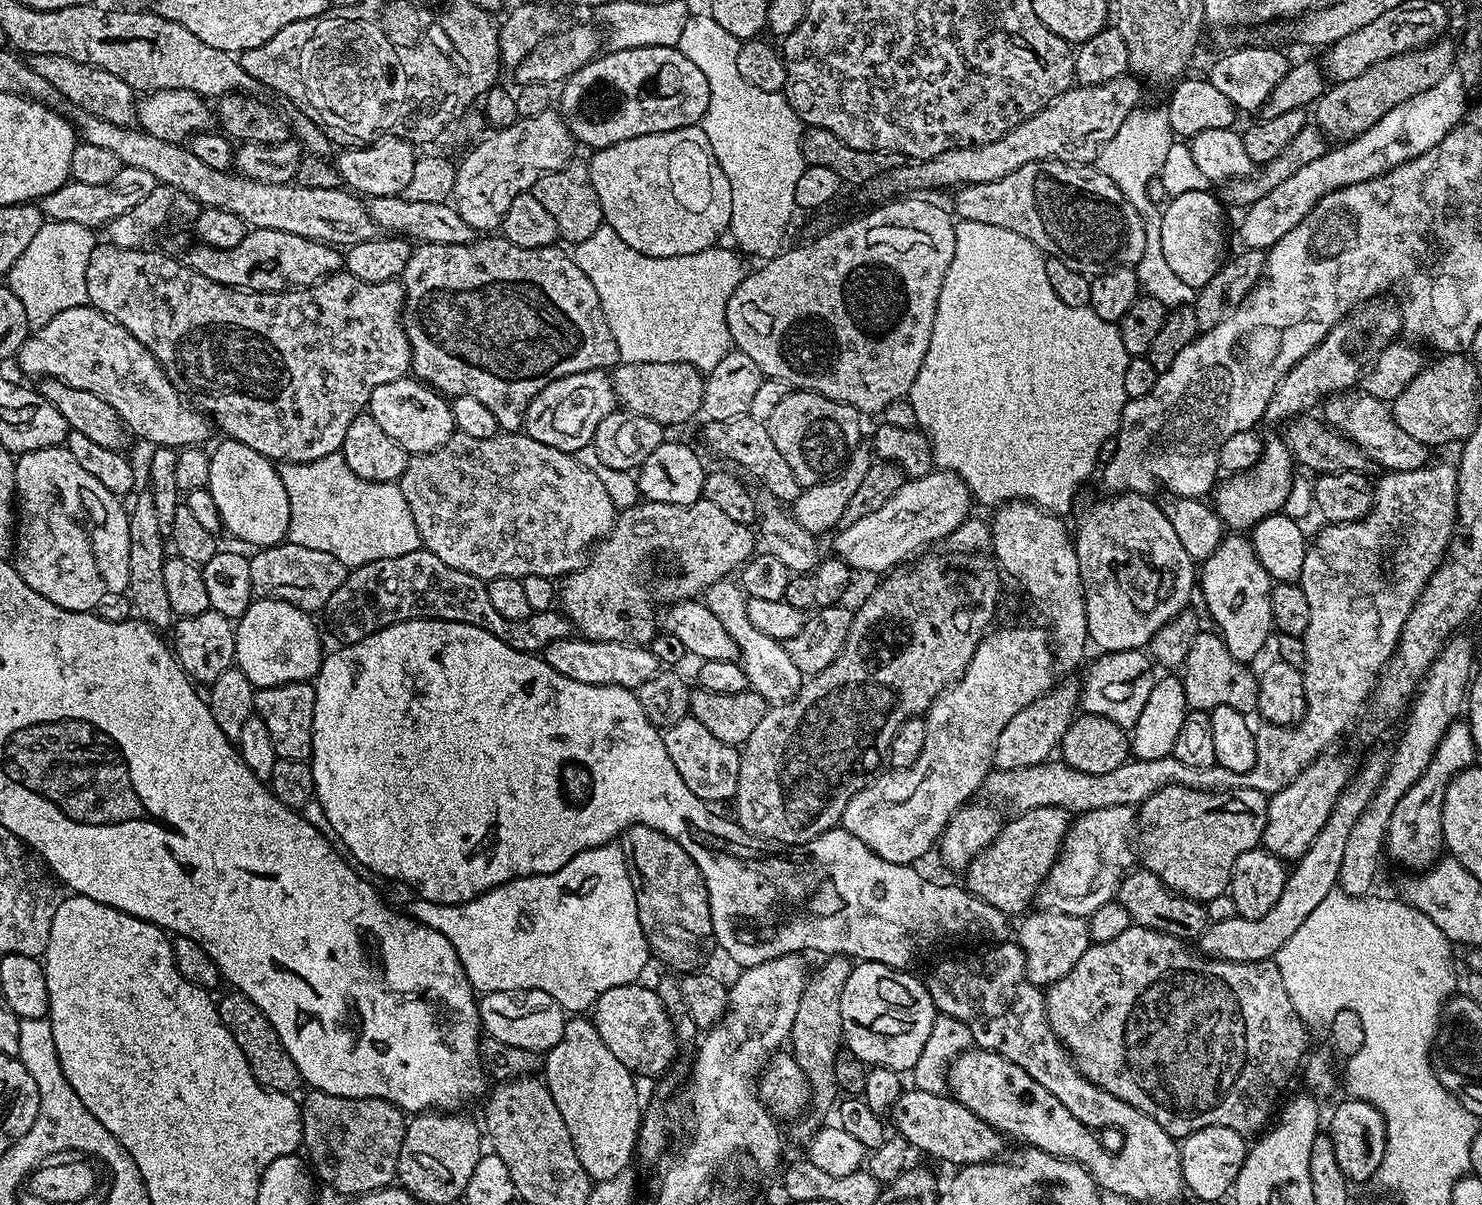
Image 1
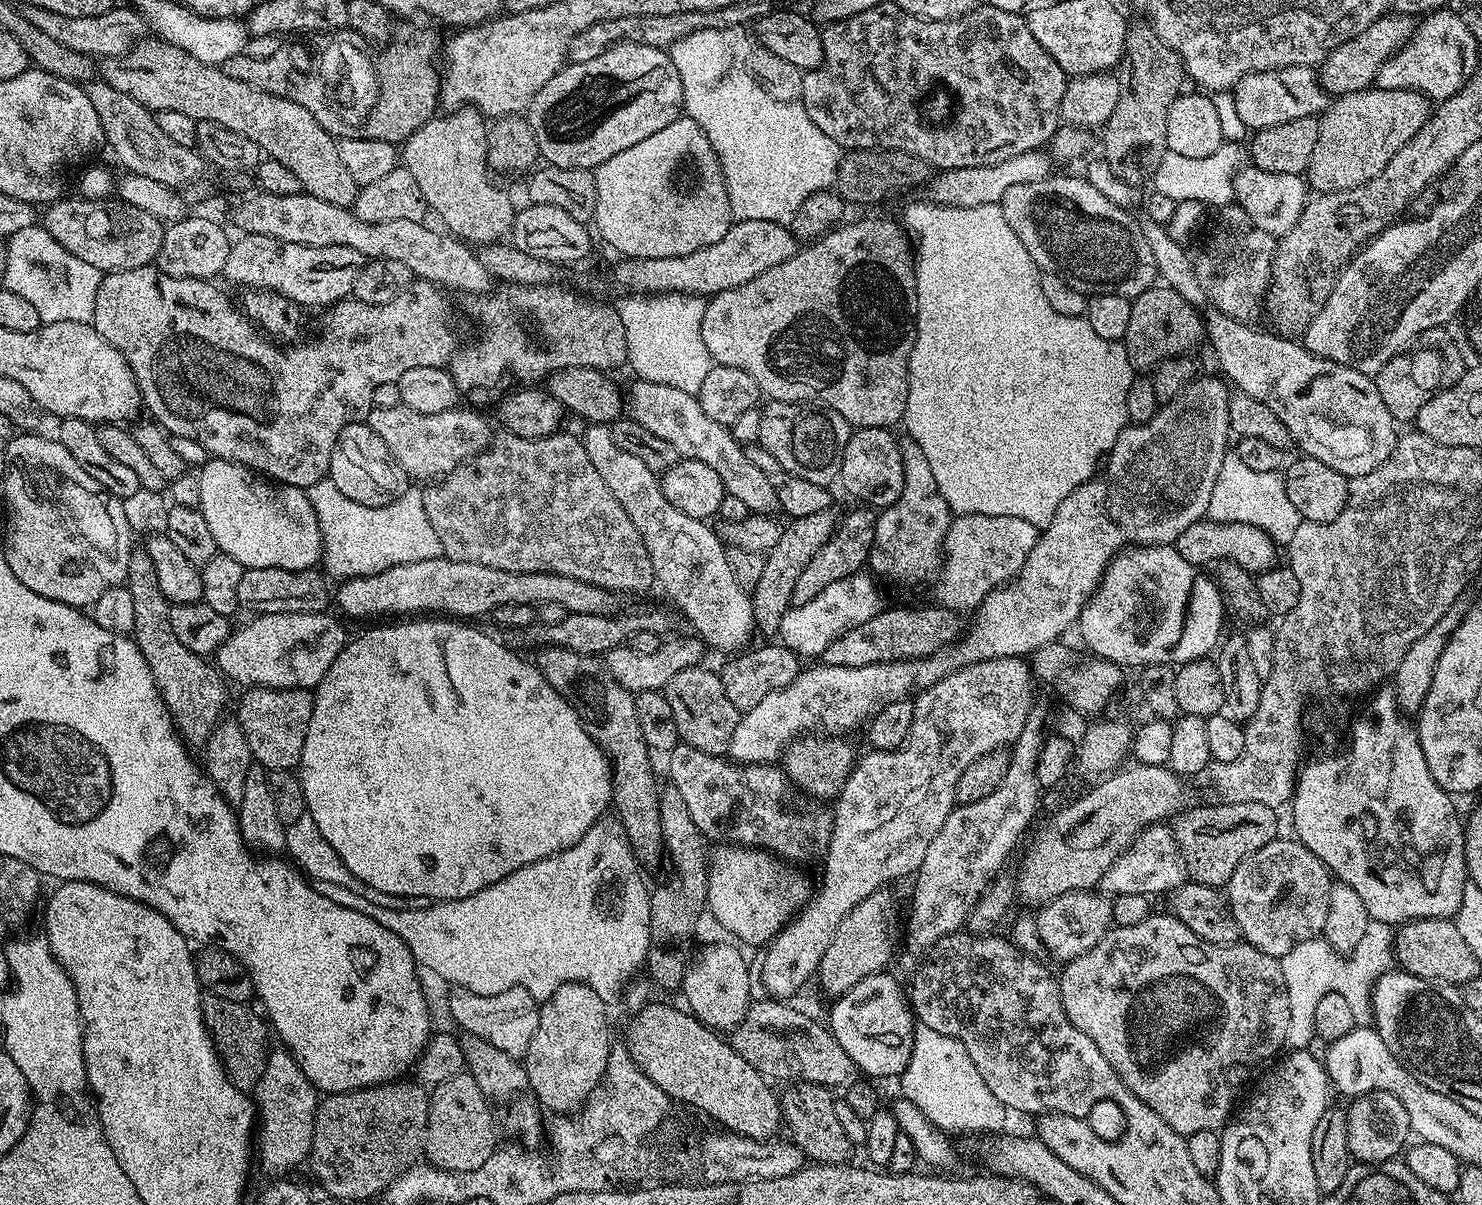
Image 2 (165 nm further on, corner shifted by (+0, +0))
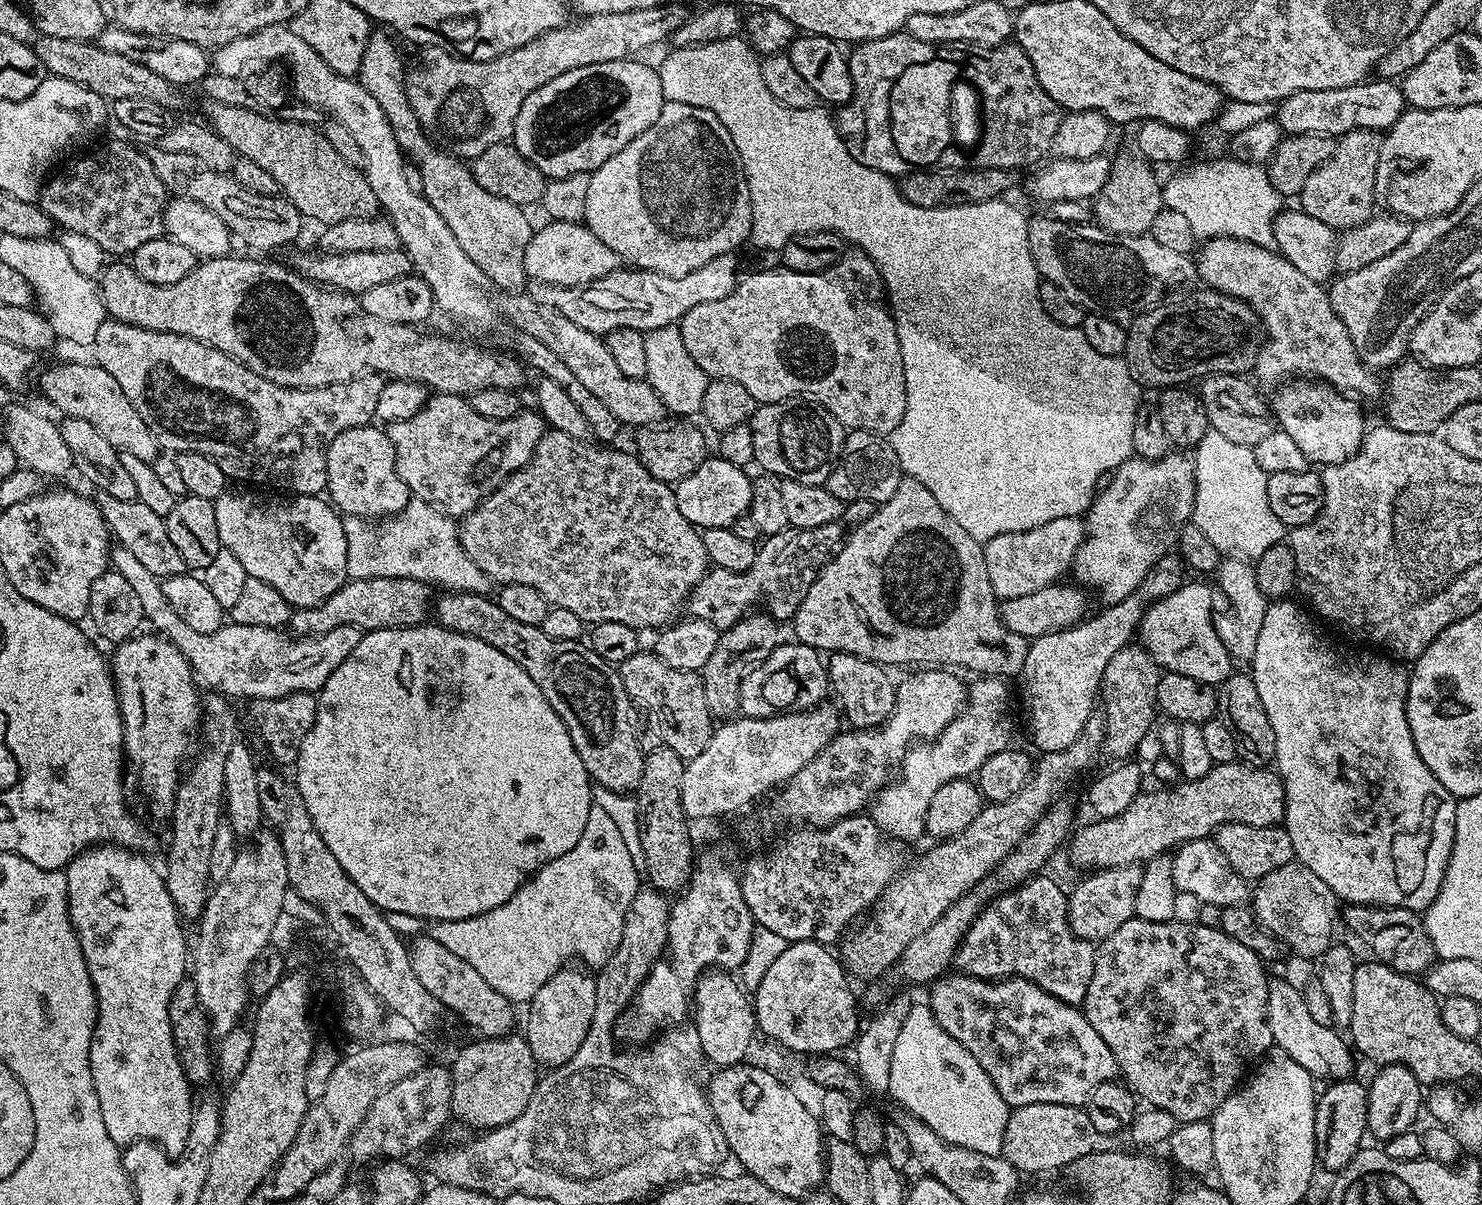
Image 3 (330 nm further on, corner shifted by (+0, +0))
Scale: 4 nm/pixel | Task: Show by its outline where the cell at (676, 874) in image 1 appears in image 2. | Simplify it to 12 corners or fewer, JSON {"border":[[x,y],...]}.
{"border":[[598,656],[534,663],[612,765],[611,807],[644,866],[664,839],[635,695]]}

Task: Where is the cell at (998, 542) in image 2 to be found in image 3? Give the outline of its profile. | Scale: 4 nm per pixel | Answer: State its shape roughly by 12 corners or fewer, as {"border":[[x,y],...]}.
{"border":[[1054,518],[983,541],[1001,601],[1057,583],[1086,524]]}

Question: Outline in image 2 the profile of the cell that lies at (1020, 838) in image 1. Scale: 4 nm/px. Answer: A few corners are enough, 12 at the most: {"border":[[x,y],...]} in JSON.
{"border":[[1171,768],[1093,783],[1036,836],[1014,883],[1043,906],[1092,890],[1137,834],[1185,811]]}

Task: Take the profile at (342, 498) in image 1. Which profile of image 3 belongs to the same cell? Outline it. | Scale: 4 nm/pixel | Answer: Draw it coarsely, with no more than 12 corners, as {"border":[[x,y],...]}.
{"border":[[409,499],[344,516],[347,579],[414,578],[487,593],[458,524]]}

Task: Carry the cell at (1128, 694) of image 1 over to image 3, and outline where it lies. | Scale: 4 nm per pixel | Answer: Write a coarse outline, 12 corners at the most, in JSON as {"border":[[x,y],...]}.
{"border":[[911,478],[790,621],[876,664],[1019,677],[981,541]]}

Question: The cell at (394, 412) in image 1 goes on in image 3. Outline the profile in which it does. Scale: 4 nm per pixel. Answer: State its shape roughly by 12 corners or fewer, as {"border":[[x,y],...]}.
{"border":[[429,395],[387,425],[417,500],[462,518],[534,454],[539,411]]}

